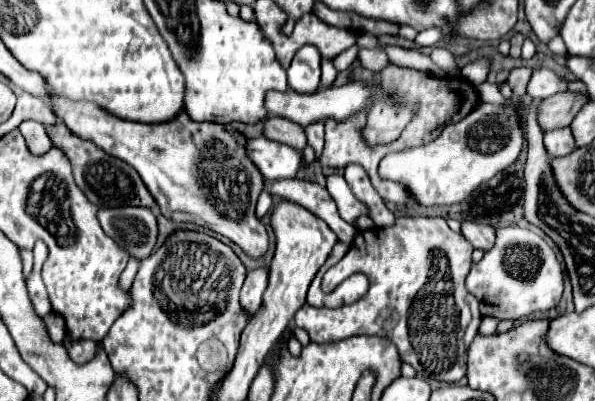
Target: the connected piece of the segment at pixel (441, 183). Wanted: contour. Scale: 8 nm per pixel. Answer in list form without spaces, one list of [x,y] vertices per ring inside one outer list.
[[[518,101],[502,105],[482,103],[462,121],[446,125],[434,141],[416,149],[388,153],[380,161],[378,173],[382,179],[400,181],[420,205],[454,205],[464,201],[476,187],[508,169],[518,159],[524,143],[526,137]]]

